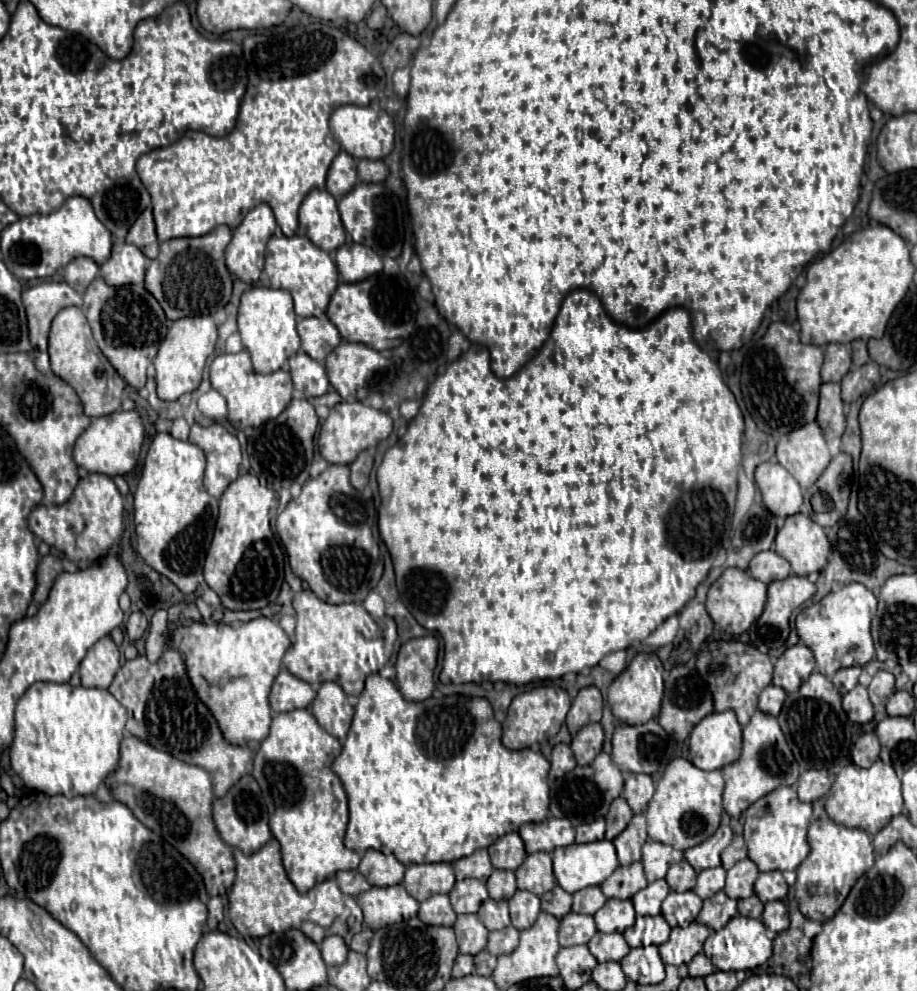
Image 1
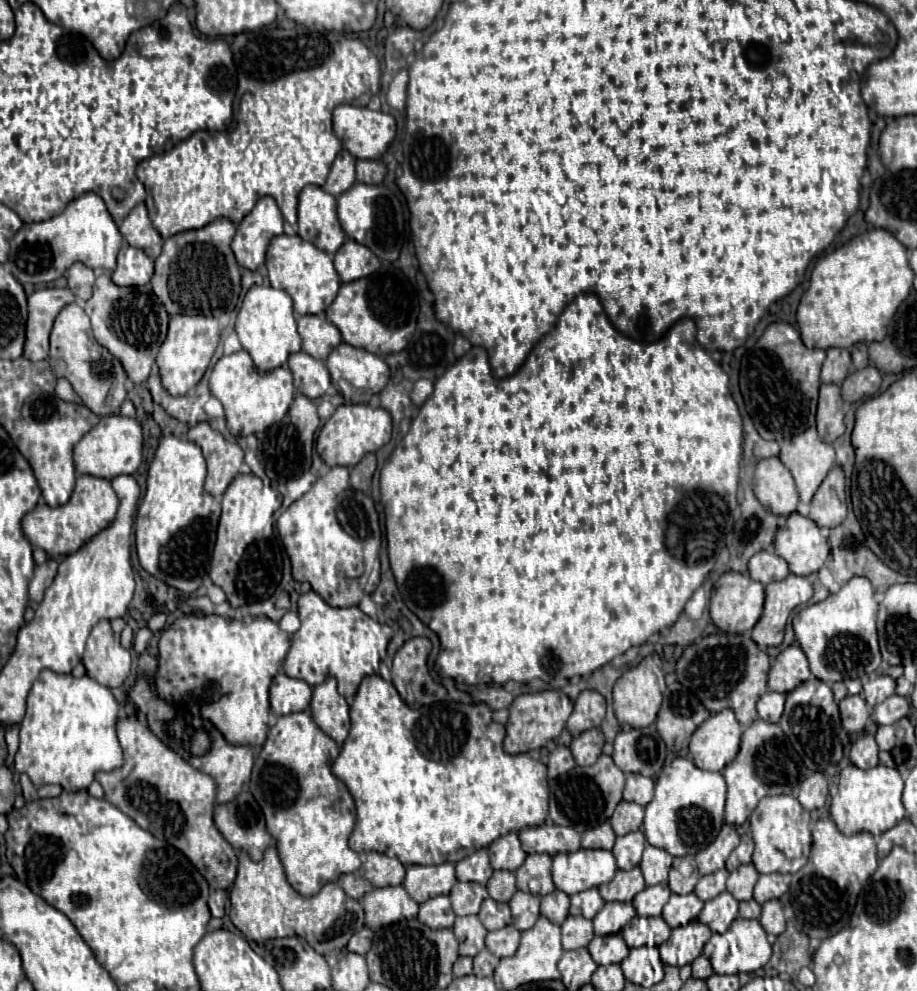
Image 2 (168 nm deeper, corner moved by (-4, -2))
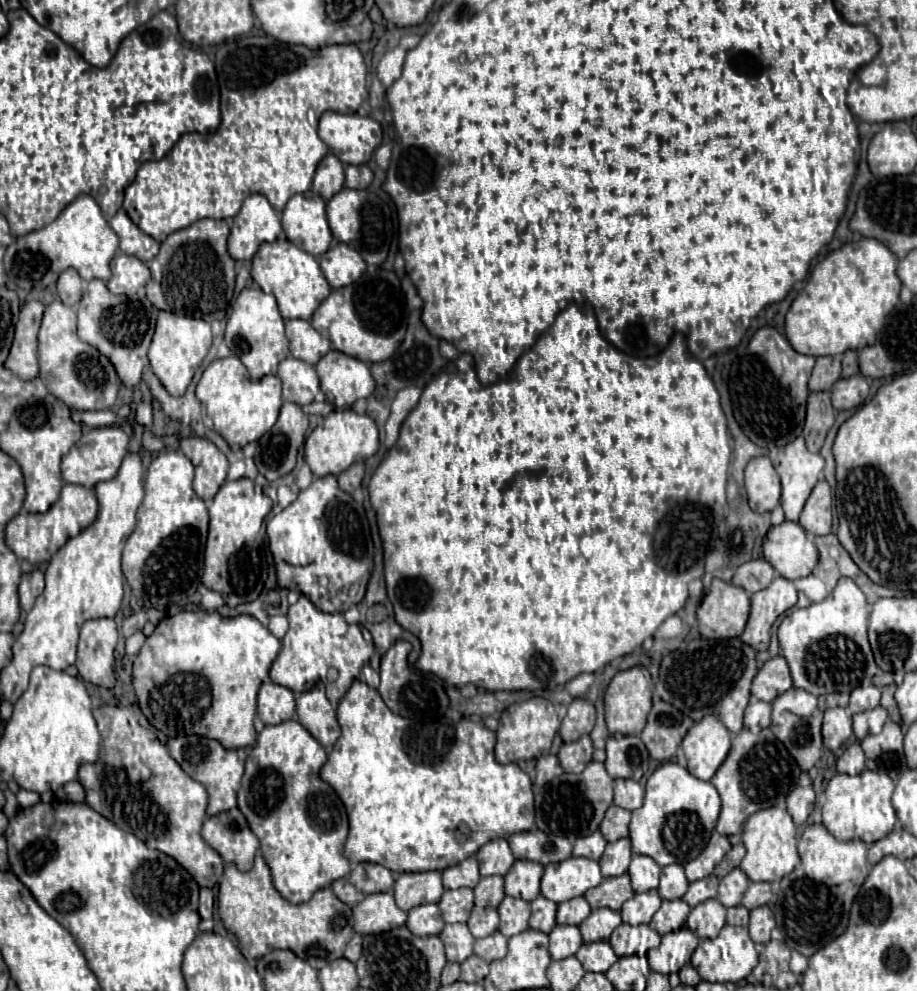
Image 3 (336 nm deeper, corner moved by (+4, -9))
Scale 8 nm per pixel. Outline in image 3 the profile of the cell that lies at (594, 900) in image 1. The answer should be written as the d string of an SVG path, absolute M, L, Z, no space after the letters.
M574 897L574 899L558 905L556 921L566 923L566 925L580 925L590 915L590 911L592 909L584 897Z

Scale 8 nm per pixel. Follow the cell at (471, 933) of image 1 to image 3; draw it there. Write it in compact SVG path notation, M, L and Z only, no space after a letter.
M452 923L446 925L440 933L440 939L444 941L446 947L446 957L448 961L454 963L462 963L472 955L472 945L474 945L474 937L468 931L466 923Z

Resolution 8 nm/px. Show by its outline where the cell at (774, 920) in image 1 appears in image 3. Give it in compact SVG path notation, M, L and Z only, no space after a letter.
M756 907L750 911L750 937L756 943L766 945L770 941L770 933L774 929L776 921L768 907Z

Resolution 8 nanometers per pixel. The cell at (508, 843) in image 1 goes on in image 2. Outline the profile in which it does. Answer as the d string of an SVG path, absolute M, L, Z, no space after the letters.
M510 832L510 834L494 840L488 846L488 852L490 852L490 862L492 862L494 870L512 870L514 872L526 858L526 852L522 850L516 832Z

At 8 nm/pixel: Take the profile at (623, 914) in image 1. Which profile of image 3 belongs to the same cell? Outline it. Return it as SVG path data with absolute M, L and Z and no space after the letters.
M612 909L592 911L592 913L580 923L580 931L582 931L584 943L606 941L620 923L622 923L622 917L620 917L618 911L612 911Z

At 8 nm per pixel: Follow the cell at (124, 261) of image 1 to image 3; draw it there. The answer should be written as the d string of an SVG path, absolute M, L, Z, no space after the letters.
M116 255L110 263L112 277L108 279L108 289L112 293L124 293L134 295L140 287L144 287L150 281L150 271L146 263L142 263L138 257L130 255Z

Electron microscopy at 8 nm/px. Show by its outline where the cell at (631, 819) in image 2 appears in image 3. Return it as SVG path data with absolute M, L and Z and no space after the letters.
M612 805L606 811L604 821L600 823L600 831L604 833L606 841L618 841L622 837L628 837L628 825L630 825L630 811Z

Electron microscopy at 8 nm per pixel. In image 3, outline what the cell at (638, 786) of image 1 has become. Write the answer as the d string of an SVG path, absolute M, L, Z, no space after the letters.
M634 779L616 781L616 785L614 785L614 803L618 807L634 811L642 805L642 799L644 799L644 787L640 783L636 783Z

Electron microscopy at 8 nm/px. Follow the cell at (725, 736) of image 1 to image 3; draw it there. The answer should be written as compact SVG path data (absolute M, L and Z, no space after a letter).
M704 717L702 721L694 723L682 741L688 771L702 781L710 781L724 763L736 735L738 733L728 731L718 717Z

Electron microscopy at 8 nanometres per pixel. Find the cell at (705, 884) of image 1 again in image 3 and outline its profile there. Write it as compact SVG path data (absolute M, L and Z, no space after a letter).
M708 875L708 877L700 879L700 881L690 883L690 887L688 887L688 891L686 891L686 895L682 899L690 907L696 907L698 903L716 897L716 893L718 893L718 877L716 875Z

